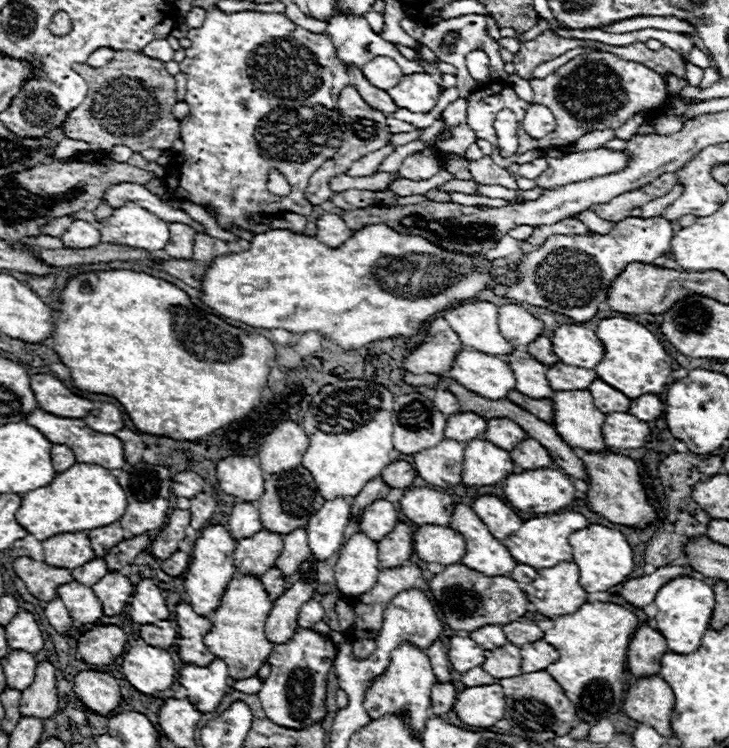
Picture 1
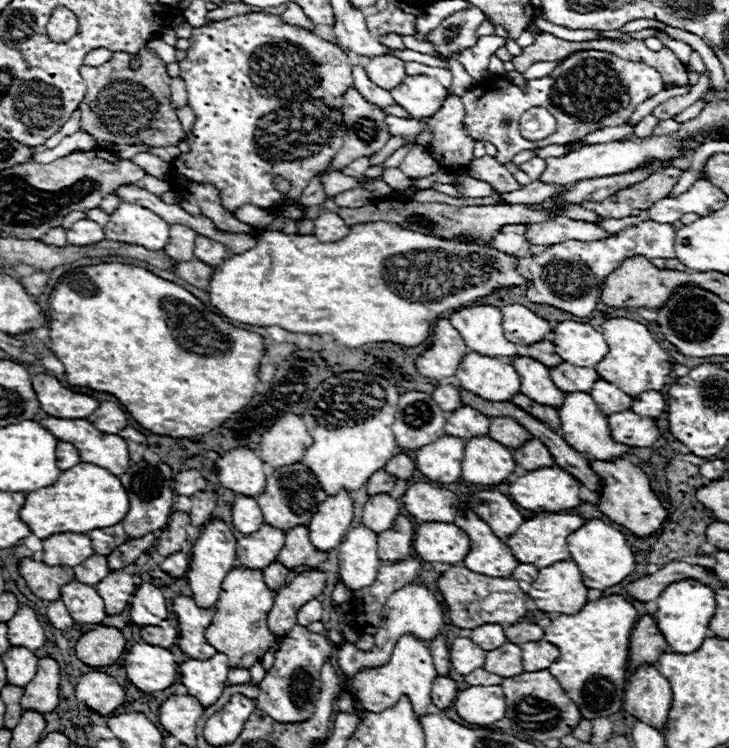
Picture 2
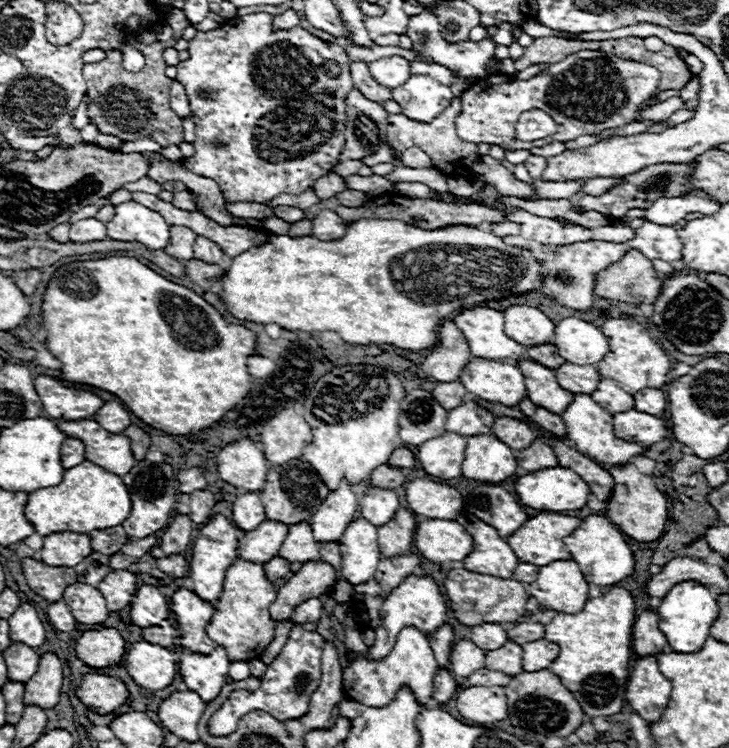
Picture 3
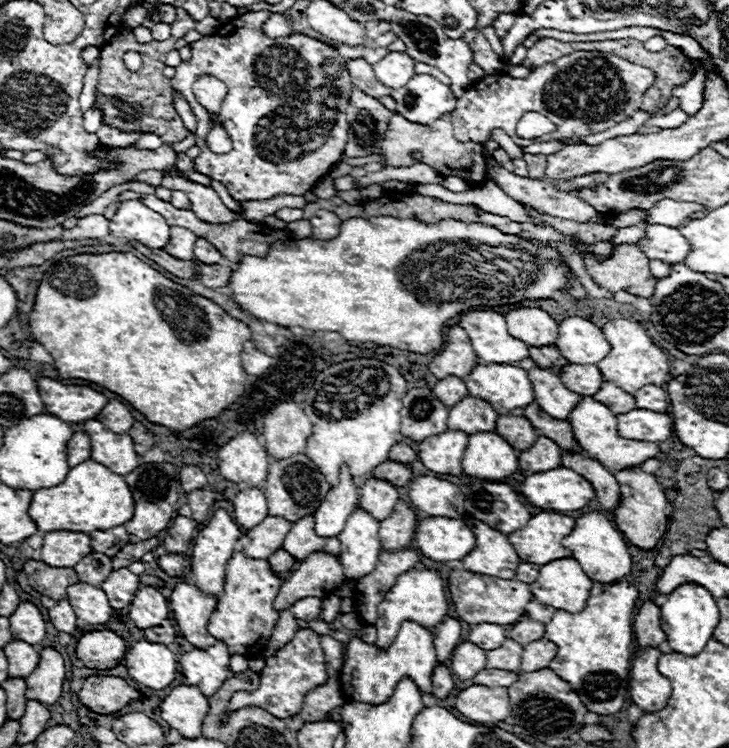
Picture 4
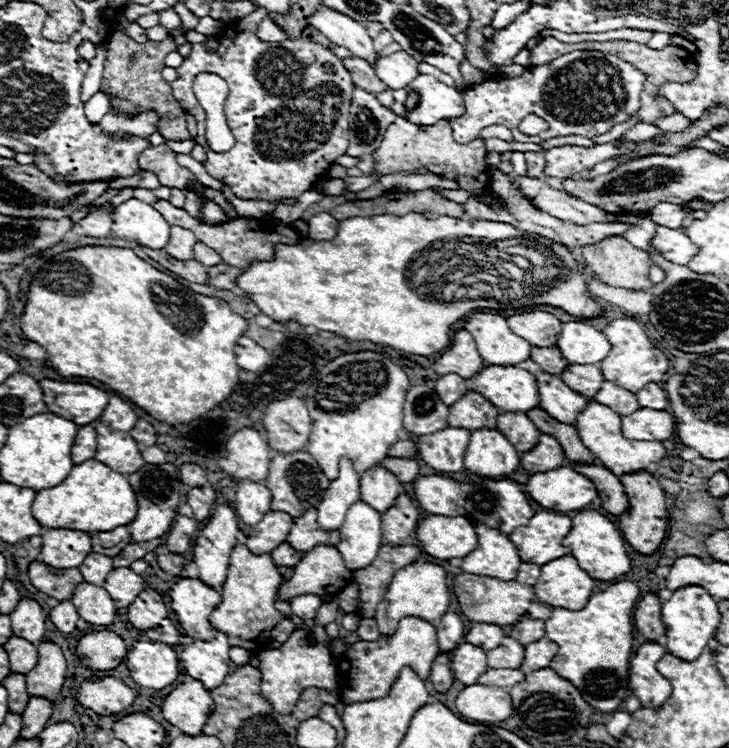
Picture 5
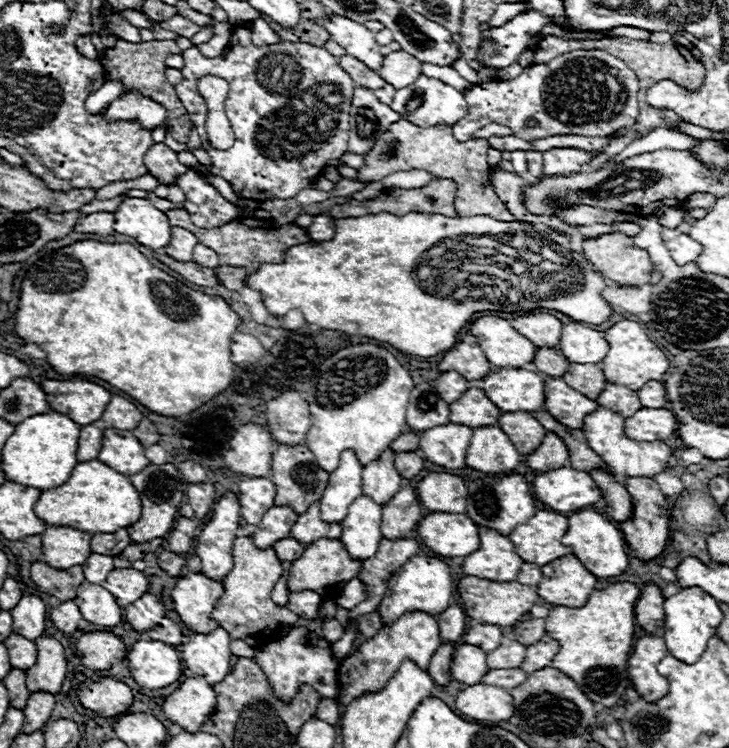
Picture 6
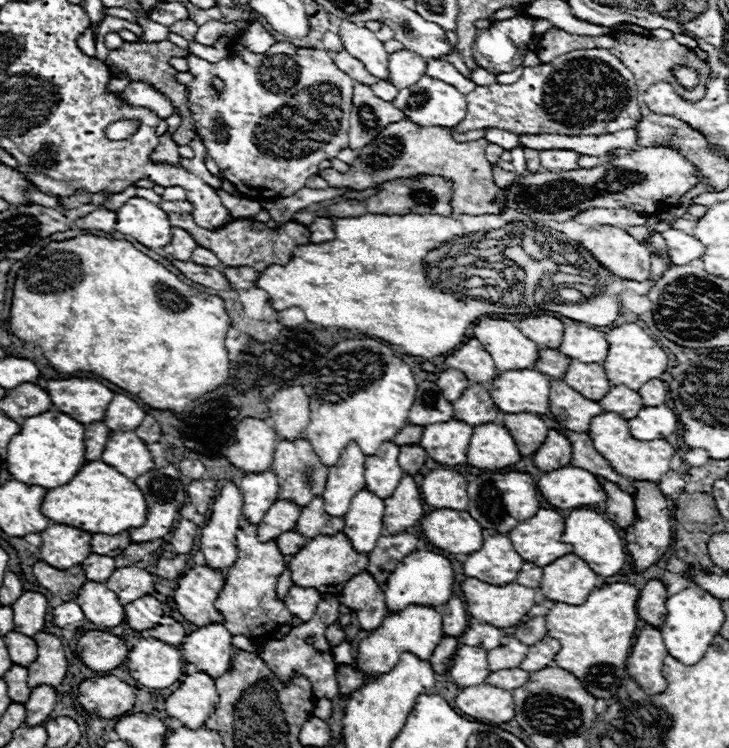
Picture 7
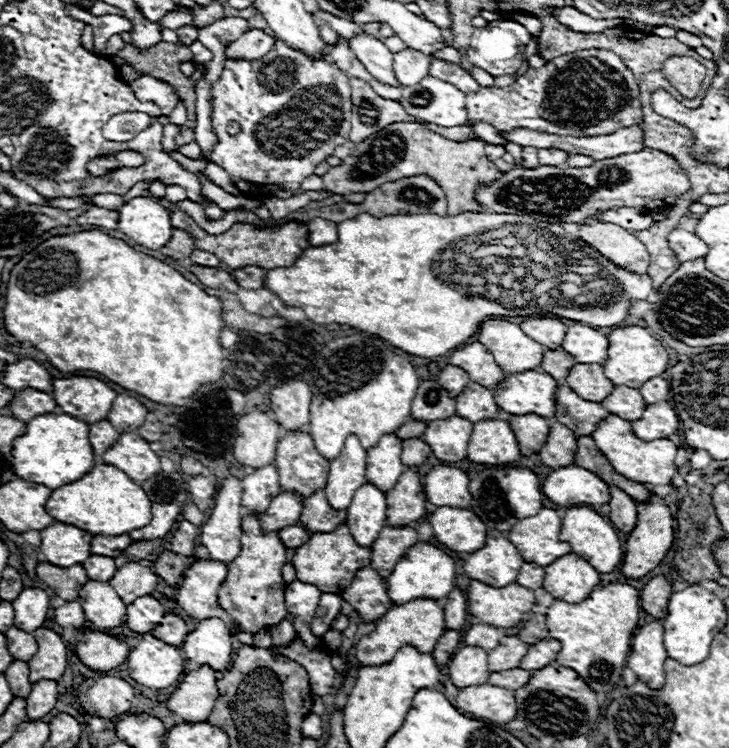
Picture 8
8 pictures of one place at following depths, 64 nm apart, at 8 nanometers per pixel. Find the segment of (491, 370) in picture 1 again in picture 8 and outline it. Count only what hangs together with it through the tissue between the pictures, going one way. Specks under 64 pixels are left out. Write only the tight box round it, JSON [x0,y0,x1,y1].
[492,370,558,418]

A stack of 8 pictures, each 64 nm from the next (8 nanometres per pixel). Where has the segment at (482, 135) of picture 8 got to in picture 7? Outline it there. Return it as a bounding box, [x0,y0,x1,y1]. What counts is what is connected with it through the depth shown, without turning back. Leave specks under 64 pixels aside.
[484,128,522,150]

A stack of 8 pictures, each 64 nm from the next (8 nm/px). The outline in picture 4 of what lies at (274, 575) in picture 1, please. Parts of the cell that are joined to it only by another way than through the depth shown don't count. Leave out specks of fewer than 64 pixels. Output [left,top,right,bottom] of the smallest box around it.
[270,548,296,574]

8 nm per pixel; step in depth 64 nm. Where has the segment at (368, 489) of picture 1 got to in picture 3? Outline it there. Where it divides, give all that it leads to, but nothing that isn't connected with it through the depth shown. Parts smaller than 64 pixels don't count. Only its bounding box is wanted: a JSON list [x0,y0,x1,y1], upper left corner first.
[370,464,406,488]

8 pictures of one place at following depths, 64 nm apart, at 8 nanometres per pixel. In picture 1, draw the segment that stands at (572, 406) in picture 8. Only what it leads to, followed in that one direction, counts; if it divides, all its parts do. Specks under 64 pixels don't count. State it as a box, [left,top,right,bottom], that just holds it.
[506,350,554,398]

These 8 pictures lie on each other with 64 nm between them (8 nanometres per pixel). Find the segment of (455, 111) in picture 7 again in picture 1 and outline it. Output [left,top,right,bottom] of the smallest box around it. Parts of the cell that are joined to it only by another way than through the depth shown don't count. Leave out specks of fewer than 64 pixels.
[388,74,442,114]

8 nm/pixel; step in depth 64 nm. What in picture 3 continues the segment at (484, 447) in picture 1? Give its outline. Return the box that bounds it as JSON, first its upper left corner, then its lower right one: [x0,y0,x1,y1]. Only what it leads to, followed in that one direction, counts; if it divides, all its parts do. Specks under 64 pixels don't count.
[462,434,516,482]

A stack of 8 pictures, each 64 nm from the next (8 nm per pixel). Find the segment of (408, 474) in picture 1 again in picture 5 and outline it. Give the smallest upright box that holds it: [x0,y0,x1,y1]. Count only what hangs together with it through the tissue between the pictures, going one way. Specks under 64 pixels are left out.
[388,440,418,458]

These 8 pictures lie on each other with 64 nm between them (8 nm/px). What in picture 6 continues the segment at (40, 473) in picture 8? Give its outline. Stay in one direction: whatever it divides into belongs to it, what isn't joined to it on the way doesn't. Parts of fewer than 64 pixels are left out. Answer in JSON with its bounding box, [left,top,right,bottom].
[4,412,80,490]

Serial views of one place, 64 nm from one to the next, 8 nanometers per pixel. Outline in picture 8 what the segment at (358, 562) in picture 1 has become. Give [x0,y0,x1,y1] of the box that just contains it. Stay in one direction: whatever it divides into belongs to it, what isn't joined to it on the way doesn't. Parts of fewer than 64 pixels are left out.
[346,482,386,544]

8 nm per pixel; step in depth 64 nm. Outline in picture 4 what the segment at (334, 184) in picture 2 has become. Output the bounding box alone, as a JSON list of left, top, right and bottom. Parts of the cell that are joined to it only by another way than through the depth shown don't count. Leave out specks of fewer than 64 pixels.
[312,176,336,198]

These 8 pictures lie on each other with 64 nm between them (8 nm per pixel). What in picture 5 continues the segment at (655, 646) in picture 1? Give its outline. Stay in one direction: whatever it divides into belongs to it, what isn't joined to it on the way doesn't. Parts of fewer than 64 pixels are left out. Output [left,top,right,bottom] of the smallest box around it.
[634,592,664,642]

